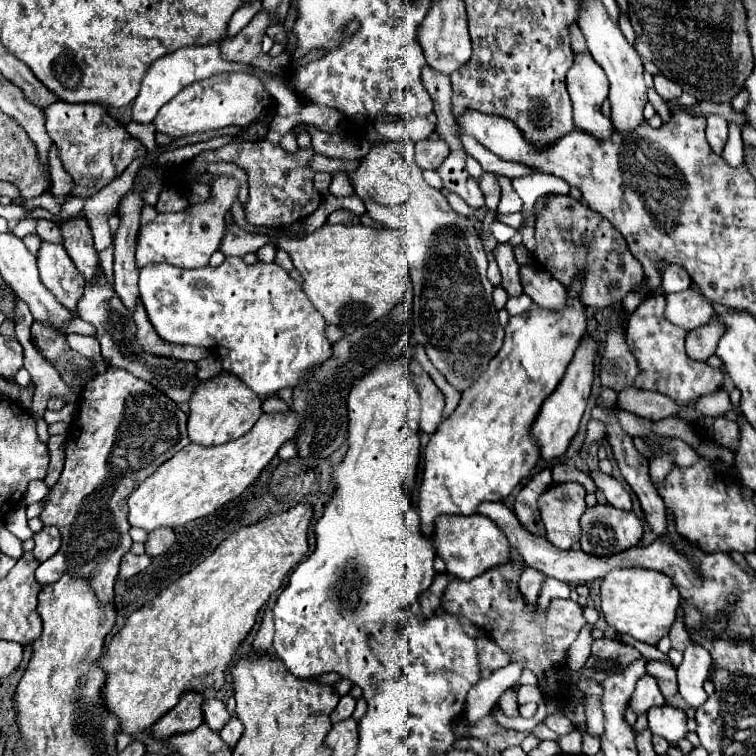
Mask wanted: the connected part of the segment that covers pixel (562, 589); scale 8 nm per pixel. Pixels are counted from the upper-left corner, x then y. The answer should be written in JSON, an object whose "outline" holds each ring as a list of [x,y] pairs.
{"outline":[[[549,577],[545,581],[545,585],[543,585],[543,589],[541,589],[541,597],[539,597],[539,603],[537,605],[541,605],[545,609],[549,605],[549,599],[553,599],[553,597],[569,597],[569,591],[571,589],[569,589],[567,583]]]}

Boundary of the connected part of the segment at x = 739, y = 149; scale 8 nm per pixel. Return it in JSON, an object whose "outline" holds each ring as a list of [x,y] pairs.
{"outline":[[[729,123],[729,139],[723,149],[723,157],[731,167],[743,165],[743,139],[741,139],[741,127],[737,123]]]}

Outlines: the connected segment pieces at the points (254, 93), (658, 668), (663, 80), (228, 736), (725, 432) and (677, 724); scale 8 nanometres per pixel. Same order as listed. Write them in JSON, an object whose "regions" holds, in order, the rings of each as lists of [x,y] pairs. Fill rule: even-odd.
{"regions":[[[[247,71],[219,73],[185,87],[165,107],[161,107],[153,123],[159,133],[183,137],[183,135],[201,133],[201,131],[223,129],[229,125],[241,125],[241,127],[251,125],[261,115],[261,111],[271,105],[273,105],[273,99],[257,75]]],[[[647,661],[645,667],[647,667],[647,673],[657,679],[659,689],[665,695],[665,699],[669,699],[669,697],[673,697],[677,693],[675,667],[671,667],[667,661]]],[[[661,73],[655,75],[655,91],[657,91],[665,101],[671,101],[671,99],[675,99],[675,97],[679,97],[679,95],[683,93],[677,83],[673,83],[671,79],[667,79],[667,77],[661,75]]],[[[231,717],[229,723],[219,731],[221,739],[223,739],[229,747],[235,747],[235,745],[237,745],[241,733],[243,733],[243,723],[241,723],[237,717]]],[[[717,415],[713,421],[713,439],[715,443],[727,447],[729,443],[733,443],[739,435],[739,427],[735,421],[727,419],[725,415]]],[[[661,705],[649,709],[649,729],[655,735],[665,737],[669,743],[679,741],[687,735],[687,717],[683,709],[673,705]]]]}

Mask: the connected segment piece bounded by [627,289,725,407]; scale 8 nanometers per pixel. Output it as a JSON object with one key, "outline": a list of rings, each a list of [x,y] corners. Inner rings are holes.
{"outline":[[[659,289],[649,295],[649,299],[645,299],[645,303],[631,313],[627,323],[627,343],[639,365],[639,377],[633,387],[663,393],[681,407],[689,407],[699,397],[719,391],[725,383],[723,371],[689,359],[685,353],[685,335],[685,329],[673,327],[673,323],[665,319],[665,293]]]}

